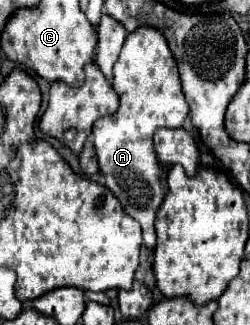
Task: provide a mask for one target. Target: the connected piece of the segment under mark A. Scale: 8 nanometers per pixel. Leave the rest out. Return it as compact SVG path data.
M140 26L126 38L114 66L112 86L120 96L120 108L110 116L110 122L108 118L100 118L94 124L92 142L106 186L120 200L124 212L140 222L144 244L152 250L156 244L154 216L168 192L164 182L168 168L160 166L152 136L158 128L180 128L188 116L178 66L160 32Z

